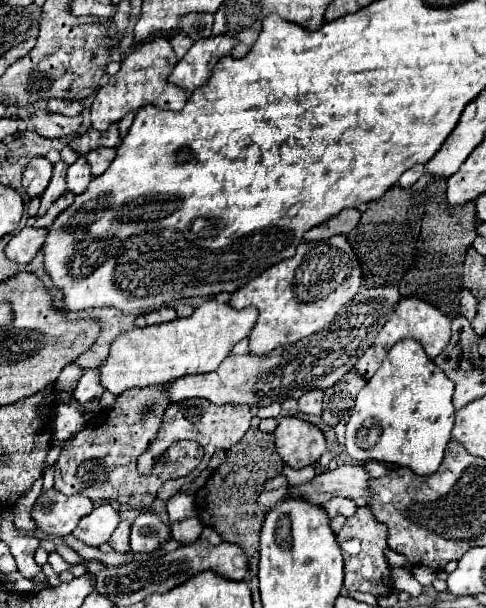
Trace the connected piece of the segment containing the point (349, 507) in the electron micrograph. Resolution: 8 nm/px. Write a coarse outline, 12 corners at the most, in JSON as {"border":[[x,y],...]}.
{"border":[[331,498],[323,504],[329,518],[349,518],[357,506],[349,498]]}

